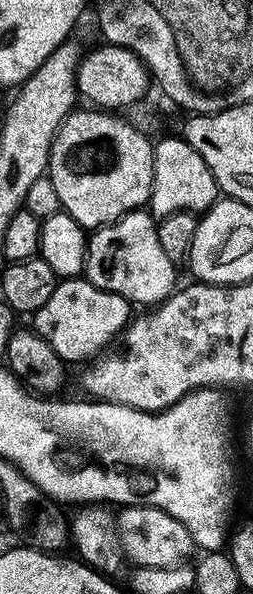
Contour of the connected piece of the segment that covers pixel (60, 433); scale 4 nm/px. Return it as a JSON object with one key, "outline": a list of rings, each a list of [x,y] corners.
{"outline":[[[21,386],[17,392],[17,458],[16,469],[33,485],[41,489],[47,497],[57,503],[77,502],[76,504],[113,504],[121,502],[122,507],[127,506],[154,506],[179,520],[179,524],[187,524],[194,543],[202,551],[212,552],[220,550],[226,545],[231,534],[229,517],[233,514],[233,497],[237,494],[237,486],[233,483],[233,458],[225,447],[225,417],[228,416],[229,402],[225,399],[226,391],[221,388],[202,388],[192,390],[182,396],[174,406],[166,410],[136,410],[118,402],[103,402],[100,400],[84,400],[85,402],[67,402],[49,396],[40,396],[31,393],[26,387]]]}

